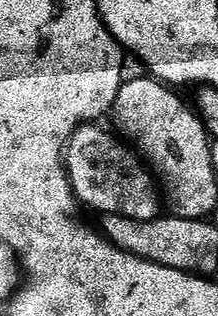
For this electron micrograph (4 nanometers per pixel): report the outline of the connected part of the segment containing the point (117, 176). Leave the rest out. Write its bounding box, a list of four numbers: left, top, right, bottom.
[65,124,163,222]

